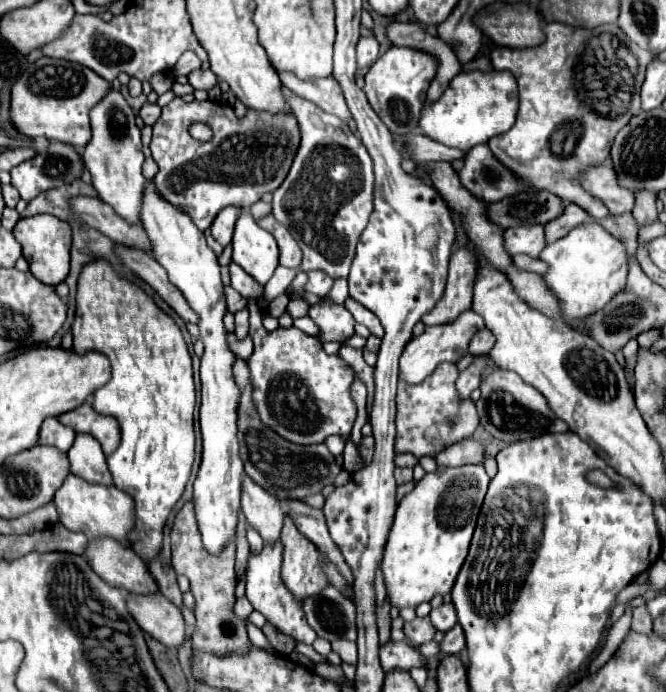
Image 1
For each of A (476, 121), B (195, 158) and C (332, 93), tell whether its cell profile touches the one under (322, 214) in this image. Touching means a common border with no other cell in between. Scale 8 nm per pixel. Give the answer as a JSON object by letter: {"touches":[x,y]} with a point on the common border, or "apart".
{"A":"apart","B":{"touches":[296,151]},"C":{"touches":[313,103]}}

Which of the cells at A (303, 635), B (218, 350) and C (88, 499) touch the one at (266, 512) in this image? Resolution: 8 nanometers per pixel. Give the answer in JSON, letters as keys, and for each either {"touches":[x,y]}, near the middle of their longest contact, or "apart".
{"A":{"touches":[271,541]},"B":{"touches":[240,491]},"C":"apart"}

